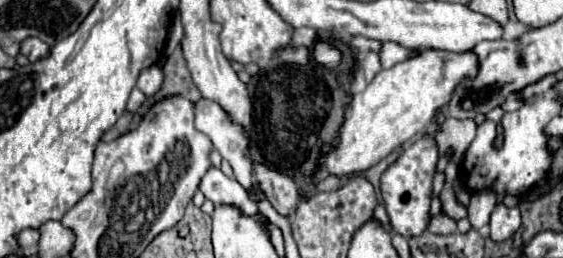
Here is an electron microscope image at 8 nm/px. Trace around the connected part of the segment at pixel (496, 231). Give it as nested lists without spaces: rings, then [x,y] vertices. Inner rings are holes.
[[[497,203],[497,207],[491,213],[491,239],[493,241],[505,241],[509,239],[521,225],[521,215],[517,207],[507,207],[503,203]]]

